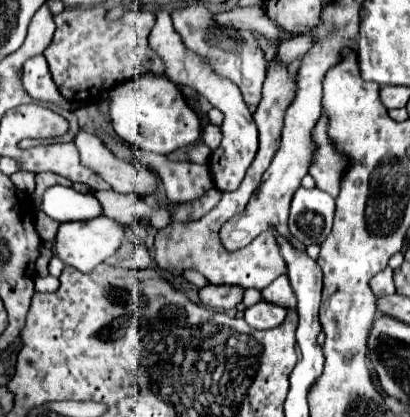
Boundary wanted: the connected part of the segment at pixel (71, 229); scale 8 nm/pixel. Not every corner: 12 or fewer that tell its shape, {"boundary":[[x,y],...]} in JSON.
{"boundary":[[100,215],[62,223],[54,251],[88,273],[126,241],[124,225]]}

